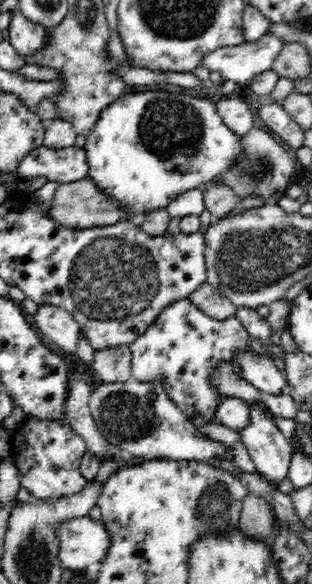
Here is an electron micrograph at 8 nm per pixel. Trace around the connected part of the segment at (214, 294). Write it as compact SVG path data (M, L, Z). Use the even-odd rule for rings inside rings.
M202 283L187 298L193 302L202 313L209 315L212 319L220 321L236 316L238 306L232 304L223 294L220 294L219 288L216 290L208 283Z

